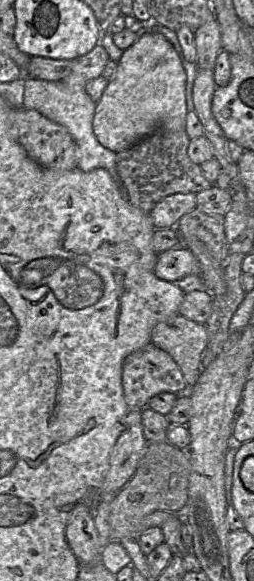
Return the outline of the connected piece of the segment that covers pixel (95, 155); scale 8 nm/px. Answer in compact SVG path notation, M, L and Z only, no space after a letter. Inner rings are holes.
M22 75L21 78L25 79L23 106L38 111L49 120L68 130L80 152L78 167L85 172L104 168L114 179L117 179L117 153L104 148L94 135L92 123L97 103L90 98L87 92L85 90L72 90L62 81L38 80L26 75Z

